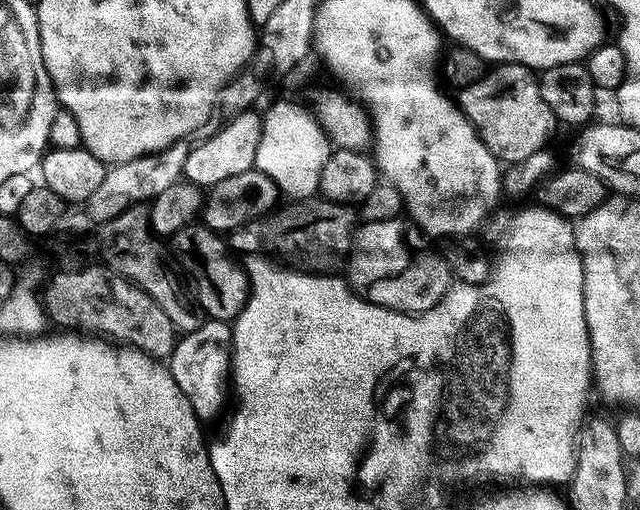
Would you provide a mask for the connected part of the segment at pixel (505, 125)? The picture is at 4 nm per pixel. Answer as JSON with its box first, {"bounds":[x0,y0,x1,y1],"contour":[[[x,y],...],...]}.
{"bounds":[456,64,555,165],"contour":[[[499,64],[456,95],[461,113],[472,122],[487,150],[491,150],[502,165],[523,162],[523,158],[531,158],[531,154],[546,147],[544,144],[553,132],[555,117],[551,106],[543,102],[541,81],[534,69],[522,64]]]}

